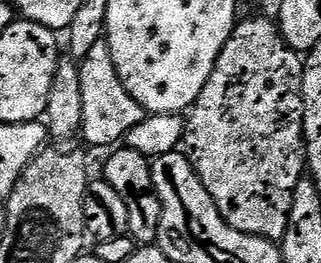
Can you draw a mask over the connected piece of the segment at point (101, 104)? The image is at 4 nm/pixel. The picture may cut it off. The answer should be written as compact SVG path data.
M107 42L96 43L94 49L86 53L79 69L82 81L82 121L79 134L92 147L115 148L121 141L127 140L134 125L146 118L144 107L138 105L138 101L130 97L130 93L126 93L126 85L122 85L118 77L118 69Z

